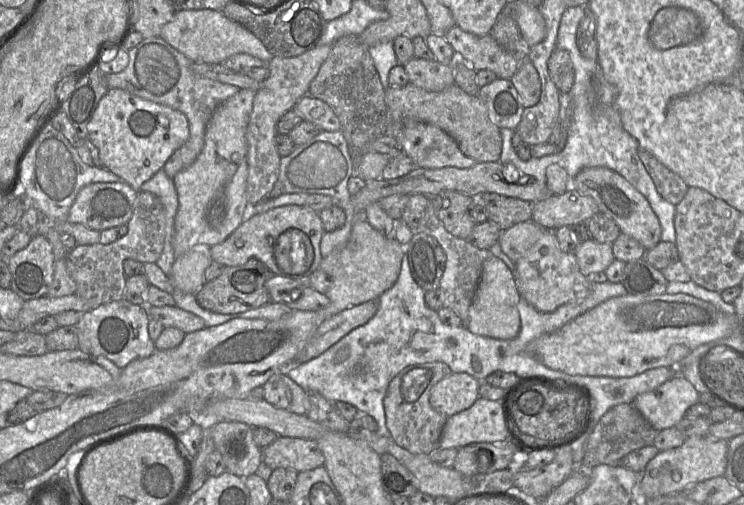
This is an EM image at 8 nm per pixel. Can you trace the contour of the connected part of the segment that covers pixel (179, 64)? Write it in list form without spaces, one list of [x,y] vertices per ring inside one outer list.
[[[159,37],[144,38],[128,50],[128,56],[128,65],[122,72],[105,75],[108,88],[122,89],[134,96],[170,107],[183,113],[188,120],[188,140],[169,157],[163,167],[166,175],[173,180],[178,172],[193,164],[200,154],[206,126],[214,111],[240,89],[193,73],[190,65],[194,62]]]

